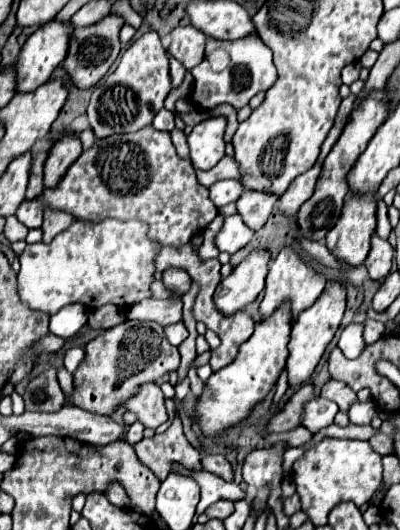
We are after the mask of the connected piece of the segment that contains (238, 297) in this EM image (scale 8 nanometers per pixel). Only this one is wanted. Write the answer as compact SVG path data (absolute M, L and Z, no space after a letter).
M264 249L252 251L234 271L220 281L214 303L224 315L234 315L236 311L250 305L264 289L268 273L268 253Z

